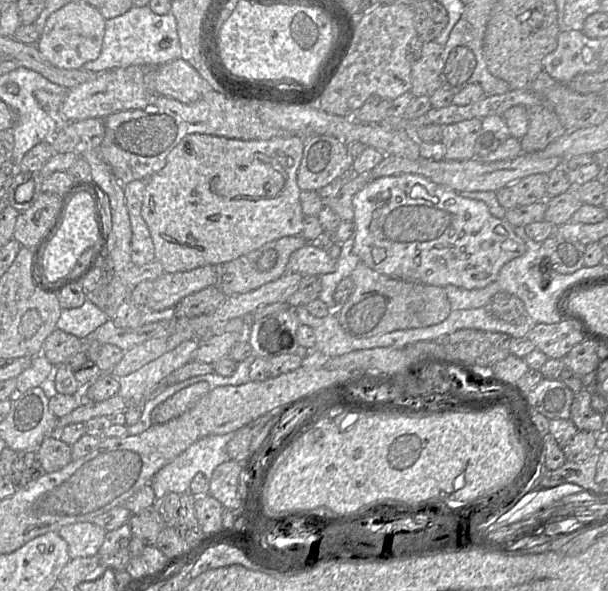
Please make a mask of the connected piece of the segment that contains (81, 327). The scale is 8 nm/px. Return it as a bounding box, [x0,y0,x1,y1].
[56,299,109,340]

